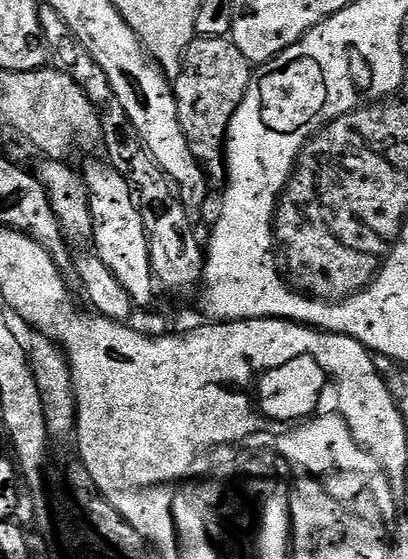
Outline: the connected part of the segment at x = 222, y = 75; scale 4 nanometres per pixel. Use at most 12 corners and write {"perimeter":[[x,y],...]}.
{"perimeter":[[197,37],[174,79],[178,119],[209,174],[254,66]]}

